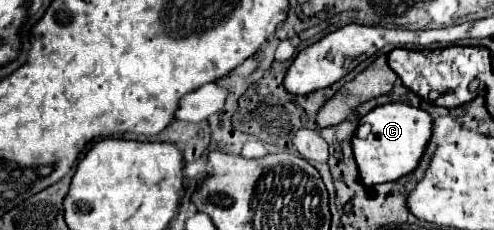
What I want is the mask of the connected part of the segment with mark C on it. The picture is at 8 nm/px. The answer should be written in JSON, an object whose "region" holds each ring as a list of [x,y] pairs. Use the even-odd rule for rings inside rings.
{"region":[[[384,104],[368,112],[362,120],[372,126],[372,134],[364,140],[352,140],[354,158],[360,170],[360,178],[366,186],[376,186],[384,182],[394,182],[410,172],[414,172],[426,152],[426,146],[434,132],[434,120],[428,112],[408,106],[408,104]]]}

